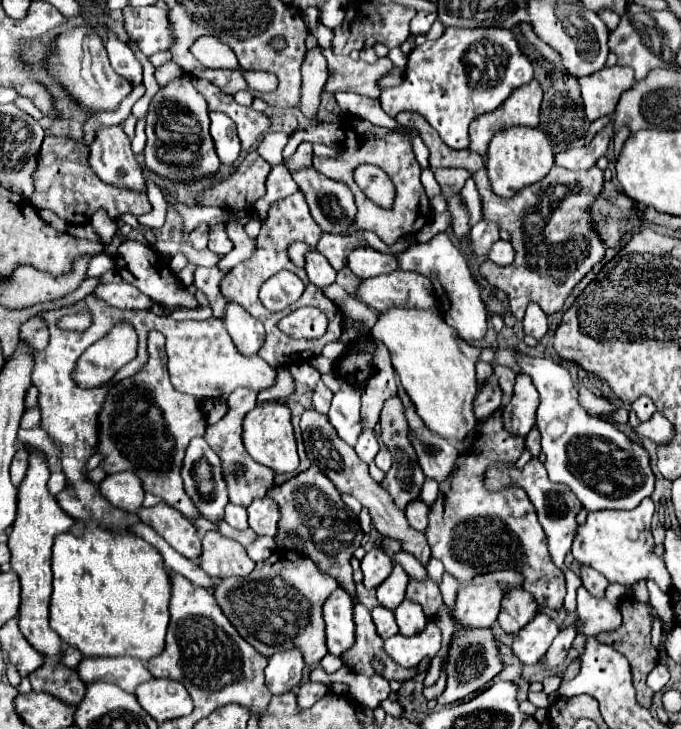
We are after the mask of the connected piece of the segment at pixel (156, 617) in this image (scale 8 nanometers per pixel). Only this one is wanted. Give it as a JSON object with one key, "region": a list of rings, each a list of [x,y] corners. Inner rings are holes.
{"region":[[[97,525],[93,527],[83,527],[83,531],[77,535],[77,531],[67,531],[57,535],[55,545],[53,545],[53,559],[51,559],[51,567],[53,567],[53,595],[51,595],[51,629],[61,637],[63,643],[79,649],[83,653],[83,657],[135,657],[141,661],[149,661],[153,657],[157,657],[163,649],[165,649],[165,638],[167,632],[167,623],[169,623],[169,595],[171,595],[171,581],[169,581],[169,573],[163,565],[163,557],[159,555],[159,551],[149,545],[147,541],[143,541],[141,537],[131,537],[131,535],[117,535],[111,533],[107,529],[101,529]]]}

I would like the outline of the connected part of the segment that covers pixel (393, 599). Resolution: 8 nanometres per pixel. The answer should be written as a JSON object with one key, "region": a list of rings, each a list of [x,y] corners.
{"region":[[[395,561],[391,575],[377,587],[377,601],[379,601],[379,605],[383,605],[383,607],[393,611],[405,599],[407,585],[409,585],[409,575]]]}

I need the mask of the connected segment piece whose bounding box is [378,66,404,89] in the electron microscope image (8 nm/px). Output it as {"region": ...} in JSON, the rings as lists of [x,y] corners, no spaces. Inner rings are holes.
{"region":[[[395,66],[386,76],[378,81],[378,85],[381,89],[397,86],[403,81],[403,75],[404,72]]]}

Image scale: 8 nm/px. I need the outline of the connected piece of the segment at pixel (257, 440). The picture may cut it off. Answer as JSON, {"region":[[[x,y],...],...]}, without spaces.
{"region":[[[267,401],[257,405],[249,411],[243,419],[243,443],[247,453],[261,465],[273,469],[275,473],[291,473],[299,467],[293,427],[291,427],[291,413],[289,407],[281,401]]]}

